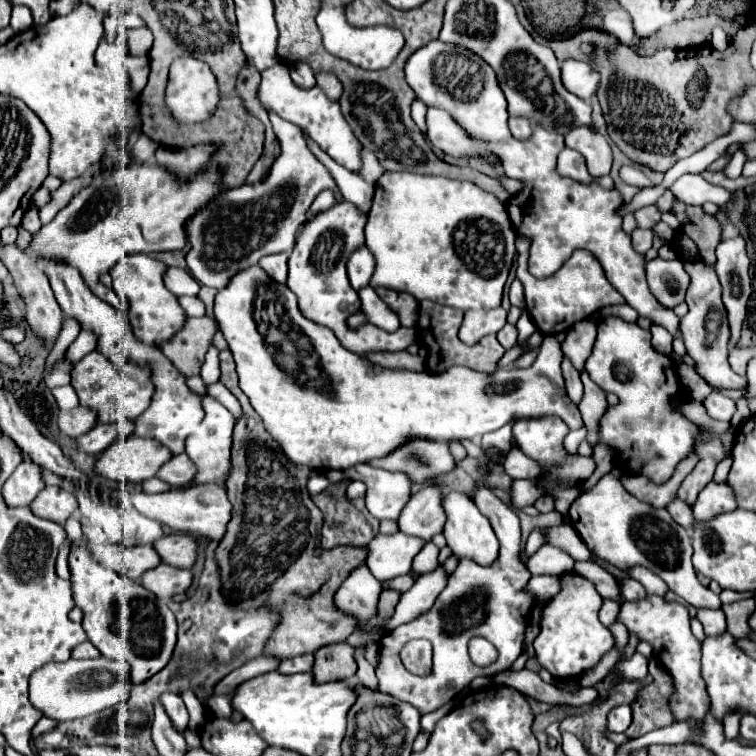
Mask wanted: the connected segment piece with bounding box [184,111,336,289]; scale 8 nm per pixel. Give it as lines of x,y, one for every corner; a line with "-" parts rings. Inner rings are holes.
273,111
268,114
282,145
282,153
272,165
268,177
254,185
224,189
184,225
190,243
190,251
186,253
188,269
194,279
206,287
224,289
236,273
256,265
260,257
290,251
294,247
296,229
306,221
306,211
316,195
324,189
336,187
330,171
306,147
300,129

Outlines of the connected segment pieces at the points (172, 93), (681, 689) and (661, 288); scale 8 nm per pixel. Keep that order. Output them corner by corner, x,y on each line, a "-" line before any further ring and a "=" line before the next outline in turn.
176,57
170,67
170,79
166,87
166,105
170,107
172,115
184,123
206,121
218,103
218,85
214,73
204,65
204,61
196,57
=
646,595
644,599
636,601
622,601
618,621
626,625
626,629
636,635
640,641
648,641
652,645
652,655
664,669
670,673
674,681
674,691
670,697
670,709
674,715
674,721
692,721
692,733
702,733
702,723
706,719
706,713
710,709
710,697
704,685
704,679
700,677
700,641
690,631
690,615
688,609
678,603
670,601
660,595
=
660,257
646,263
646,279
652,295
670,309
684,301
684,293
690,281
688,273
682,267
682,261
664,261

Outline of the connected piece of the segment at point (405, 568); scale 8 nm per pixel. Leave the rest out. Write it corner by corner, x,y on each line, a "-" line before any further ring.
404,533
376,535
368,545
368,567
378,581
404,575
410,571
410,563
422,545
422,539

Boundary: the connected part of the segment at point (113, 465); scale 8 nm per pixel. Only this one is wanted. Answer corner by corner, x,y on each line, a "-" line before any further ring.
128,437
104,449
94,463
94,471
110,481
142,483
154,477
170,457
172,453
154,439

